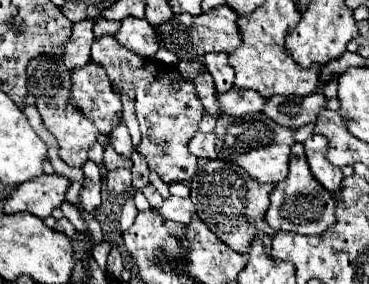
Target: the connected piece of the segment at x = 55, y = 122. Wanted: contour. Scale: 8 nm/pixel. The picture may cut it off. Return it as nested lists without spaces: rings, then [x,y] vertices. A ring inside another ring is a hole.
[[[37,57],[31,59],[27,65],[27,91],[35,95],[35,107],[39,109],[45,127],[57,137],[59,141],[59,155],[71,167],[81,167],[87,161],[89,147],[99,139],[97,127],[91,119],[85,119],[73,103],[69,103],[69,87],[71,87],[71,71],[61,63],[61,59],[53,57]]]

